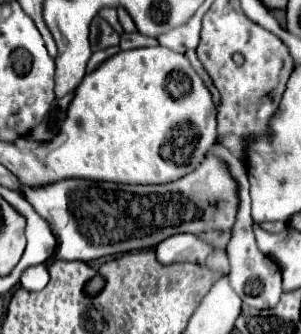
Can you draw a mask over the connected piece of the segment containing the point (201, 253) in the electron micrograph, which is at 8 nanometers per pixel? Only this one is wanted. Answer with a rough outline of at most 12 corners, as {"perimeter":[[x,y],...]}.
{"perimeter":[[178,233],[156,247],[160,263],[204,263],[210,245]]}

